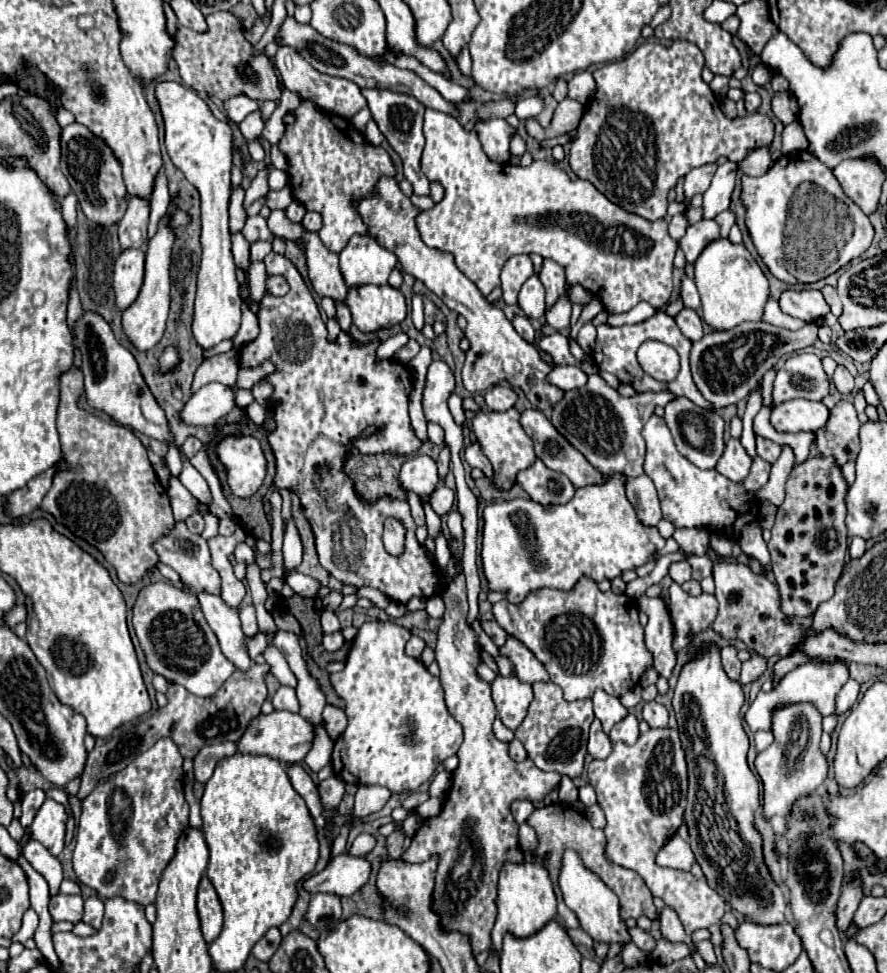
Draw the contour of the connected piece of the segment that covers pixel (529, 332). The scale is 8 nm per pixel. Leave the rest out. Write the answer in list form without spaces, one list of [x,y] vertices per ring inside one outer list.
[[[515,315],[513,319],[511,319],[511,323],[513,323],[513,327],[515,327],[515,331],[525,339],[525,341],[529,341],[529,343],[533,343],[533,335],[535,335],[535,329],[531,327],[531,323],[529,323],[529,319],[525,319],[525,317],[521,317],[521,315]]]

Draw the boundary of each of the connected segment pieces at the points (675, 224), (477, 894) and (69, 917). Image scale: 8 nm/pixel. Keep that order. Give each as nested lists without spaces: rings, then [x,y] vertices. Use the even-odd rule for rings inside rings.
[[[687,199],[685,201],[685,211],[683,213],[679,213],[679,215],[675,215],[673,219],[671,219],[671,225],[669,225],[669,235],[675,239],[675,241],[679,241],[683,235],[685,235],[685,229],[687,229],[687,209],[689,209],[689,205],[691,205],[691,201]]]
[[[459,575],[451,581],[445,597],[445,617],[443,625],[437,635],[437,663],[441,667],[441,683],[445,689],[445,703],[449,713],[463,725],[463,743],[457,751],[459,765],[453,771],[453,785],[451,791],[443,803],[443,809],[437,817],[425,819],[419,827],[419,831],[413,835],[411,847],[403,853],[405,861],[425,861],[431,857],[431,853],[439,855],[439,869],[437,869],[437,881],[435,881],[435,909],[439,909],[439,915],[443,917],[443,925],[447,929],[457,929],[461,933],[467,933],[471,937],[473,953],[485,951],[491,947],[491,929],[495,925],[497,917],[497,875],[501,871],[501,865],[505,861],[519,861],[521,853],[517,851],[519,843],[519,825],[513,819],[509,805],[515,799],[529,799],[529,801],[543,801],[543,797],[561,781],[561,775],[555,771],[541,771],[535,767],[531,759],[525,759],[521,763],[513,761],[507,753],[507,743],[499,741],[491,725],[497,717],[495,703],[491,699],[491,683],[483,681],[477,675],[477,667],[481,665],[481,645],[477,633],[467,623],[467,589],[465,589],[465,577]]]
[[[55,895],[49,903],[49,911],[53,921],[79,923],[83,915],[83,899],[81,895]]]

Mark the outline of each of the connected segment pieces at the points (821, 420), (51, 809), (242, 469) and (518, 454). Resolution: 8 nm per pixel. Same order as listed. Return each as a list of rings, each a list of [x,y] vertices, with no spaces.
[[[793,399],[783,405],[773,407],[771,425],[783,433],[799,433],[799,431],[817,431],[827,421],[827,407],[819,401]]]
[[[47,799],[37,811],[35,821],[31,823],[33,839],[37,839],[45,849],[49,849],[51,855],[57,857],[63,851],[65,823],[67,823],[67,815],[63,805],[59,805],[53,799]]]
[[[227,435],[217,443],[215,453],[227,469],[227,483],[233,495],[251,497],[263,485],[267,461],[255,437]]]
[[[485,409],[473,417],[471,429],[473,429],[475,439],[481,445],[485,457],[491,461],[491,465],[495,469],[495,477],[491,479],[495,487],[509,489],[515,483],[515,473],[531,467],[537,459],[533,453],[533,441],[525,435],[525,431],[519,423],[519,413],[515,409],[507,409],[501,413]]]

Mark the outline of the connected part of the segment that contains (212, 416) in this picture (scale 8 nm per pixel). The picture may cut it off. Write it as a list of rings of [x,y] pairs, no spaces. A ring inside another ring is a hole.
[[[209,383],[201,387],[179,411],[179,421],[185,425],[213,425],[235,407],[233,389],[221,383]]]

